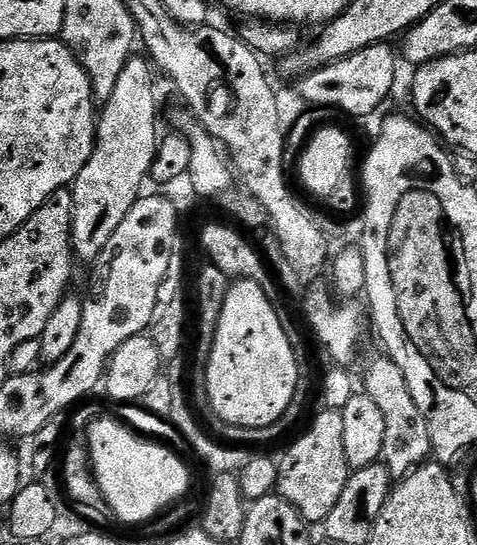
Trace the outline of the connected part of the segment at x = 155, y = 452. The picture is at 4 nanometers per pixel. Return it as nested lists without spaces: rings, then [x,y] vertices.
[[[97,419],[87,428],[89,452],[93,462],[93,476],[107,501],[110,512],[118,515],[125,523],[149,523],[156,515],[161,515],[172,503],[177,503],[189,491],[189,471],[185,463],[173,451],[168,451],[161,443],[140,439],[133,431],[128,431],[113,419]]]

